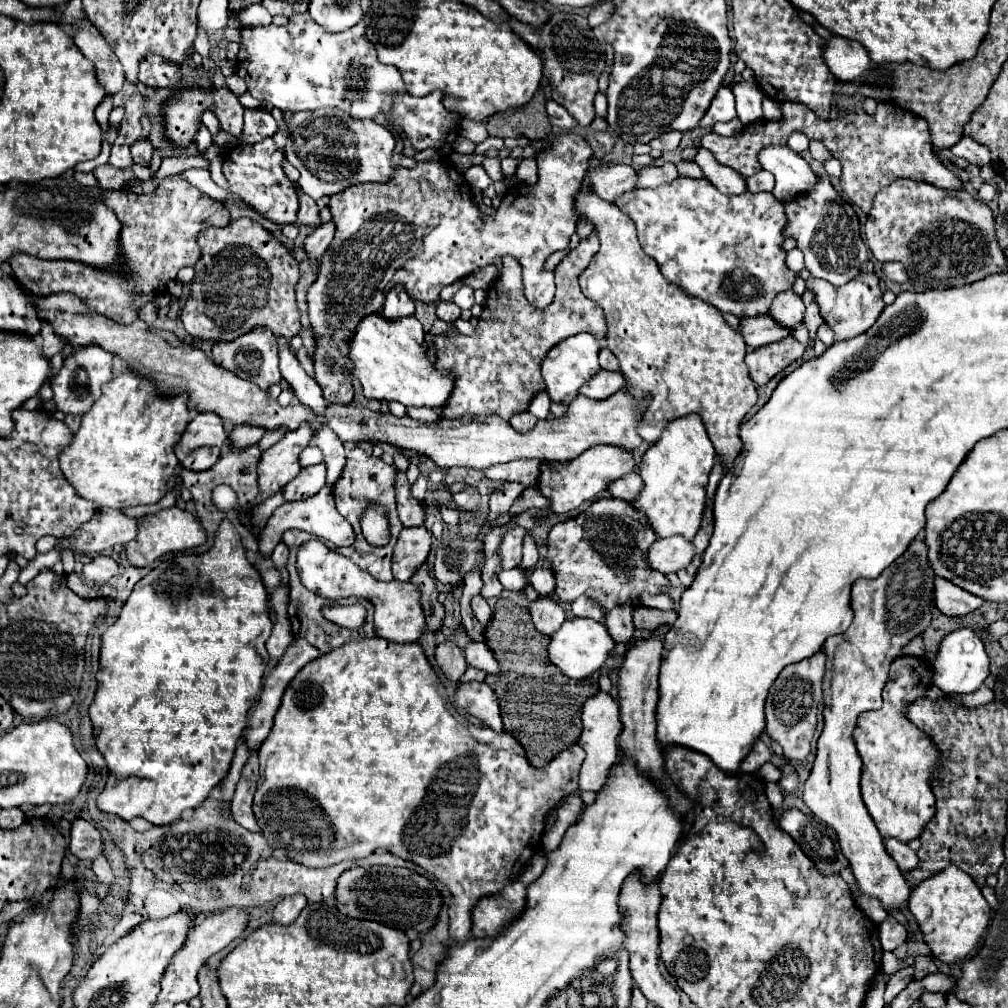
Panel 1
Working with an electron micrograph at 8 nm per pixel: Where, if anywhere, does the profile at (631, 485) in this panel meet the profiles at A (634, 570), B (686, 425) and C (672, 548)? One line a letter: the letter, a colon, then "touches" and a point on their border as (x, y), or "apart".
A: touches (621, 499)
B: touches (642, 488)
C: apart

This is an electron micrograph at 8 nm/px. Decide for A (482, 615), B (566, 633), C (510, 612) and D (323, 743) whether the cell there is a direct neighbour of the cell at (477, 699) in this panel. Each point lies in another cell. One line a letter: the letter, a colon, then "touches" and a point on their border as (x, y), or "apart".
A: apart
B: apart
C: touches (498, 701)
D: touches (492, 728)

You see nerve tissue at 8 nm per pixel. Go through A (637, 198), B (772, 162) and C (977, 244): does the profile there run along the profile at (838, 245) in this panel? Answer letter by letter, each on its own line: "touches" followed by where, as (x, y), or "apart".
A: touches (787, 219)
B: touches (804, 192)
C: touches (867, 245)

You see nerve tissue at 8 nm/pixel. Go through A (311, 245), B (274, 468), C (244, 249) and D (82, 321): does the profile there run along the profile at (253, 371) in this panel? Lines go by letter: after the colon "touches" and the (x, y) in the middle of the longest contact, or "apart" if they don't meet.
A: apart
B: apart
C: touches (248, 332)
D: touches (238, 375)

